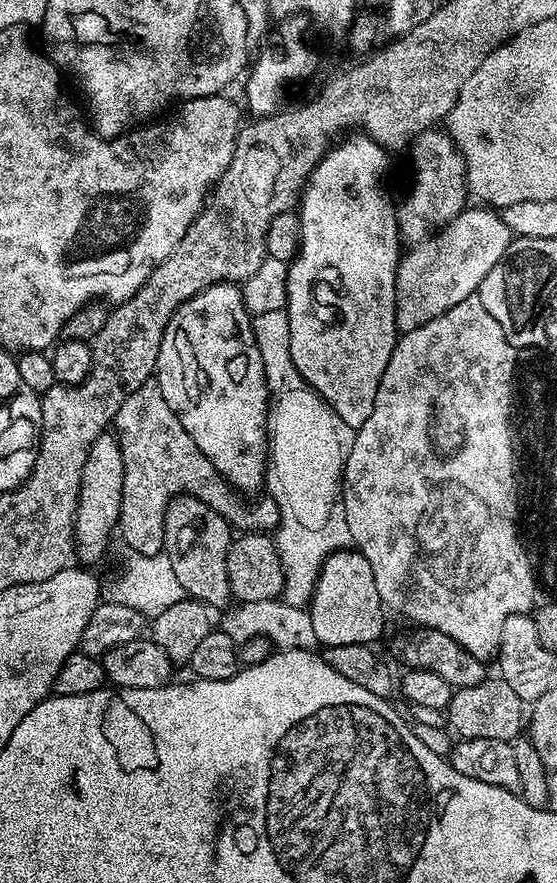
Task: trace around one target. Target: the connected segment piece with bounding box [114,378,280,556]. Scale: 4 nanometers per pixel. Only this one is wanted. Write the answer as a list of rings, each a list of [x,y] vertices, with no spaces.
[[[156,379],[147,380],[118,410],[114,421],[114,435],[118,438],[118,446],[122,450],[122,506],[120,507],[120,522],[118,525],[118,536],[124,539],[124,544],[129,548],[128,552],[138,556],[158,556],[164,551],[164,512],[168,509],[171,500],[178,496],[193,496],[206,506],[210,506],[229,525],[236,530],[247,530],[249,532],[271,533],[280,523],[278,506],[271,498],[263,498],[253,508],[248,508],[247,499],[241,498],[234,491],[232,485],[226,483],[223,476],[218,474],[214,462],[194,446],[194,438],[186,434],[186,426],[178,422],[174,410],[166,398],[162,398],[162,390]]]

